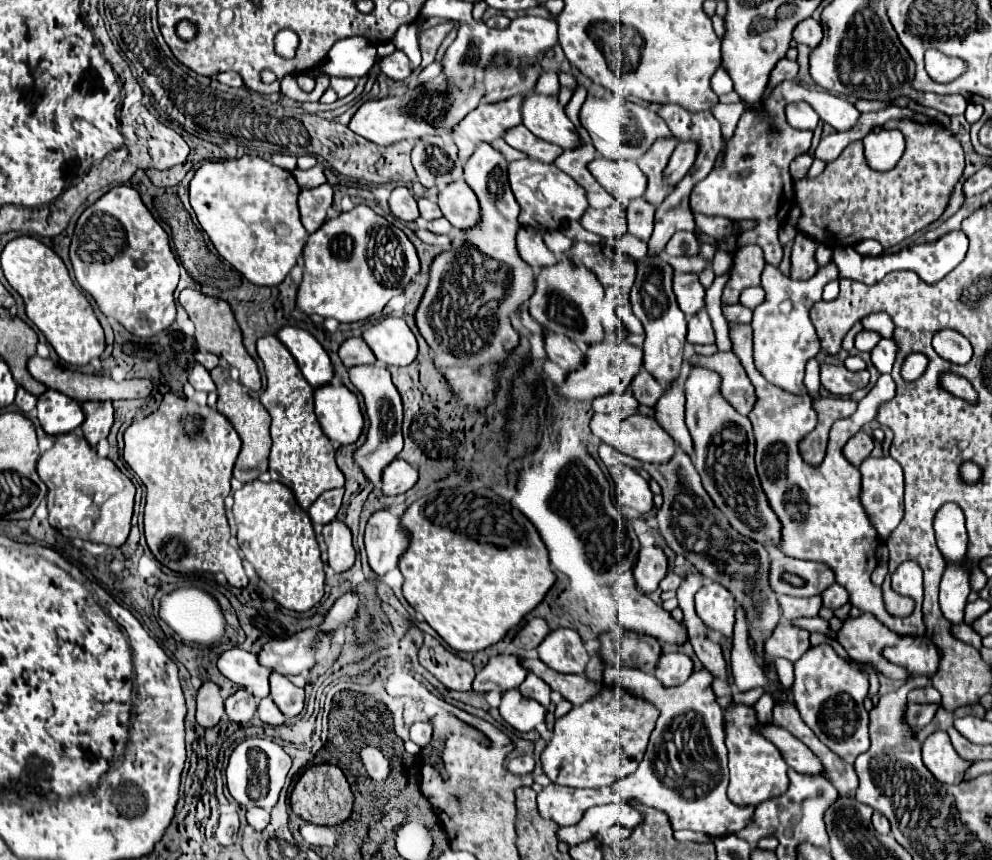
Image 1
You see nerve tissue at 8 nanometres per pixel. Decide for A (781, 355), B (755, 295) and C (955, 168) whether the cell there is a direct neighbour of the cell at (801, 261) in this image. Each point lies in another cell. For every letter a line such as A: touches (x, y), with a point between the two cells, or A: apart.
A: touches (806, 278)
B: apart
C: touches (808, 235)

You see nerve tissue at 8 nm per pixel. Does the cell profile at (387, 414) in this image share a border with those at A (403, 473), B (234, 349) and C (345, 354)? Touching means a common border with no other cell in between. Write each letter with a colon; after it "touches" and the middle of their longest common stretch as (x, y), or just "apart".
A: touches (384, 469)
B: apart
C: touches (363, 364)

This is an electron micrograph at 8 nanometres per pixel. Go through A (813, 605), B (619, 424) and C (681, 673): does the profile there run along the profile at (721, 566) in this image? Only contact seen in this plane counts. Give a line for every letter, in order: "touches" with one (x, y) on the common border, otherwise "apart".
A: touches (779, 606)
B: touches (649, 461)
C: apart

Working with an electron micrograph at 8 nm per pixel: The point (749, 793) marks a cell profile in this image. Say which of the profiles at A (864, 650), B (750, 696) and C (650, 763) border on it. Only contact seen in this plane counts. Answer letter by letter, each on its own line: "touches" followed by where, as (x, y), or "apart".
A: apart
B: touches (742, 704)
C: touches (727, 767)

